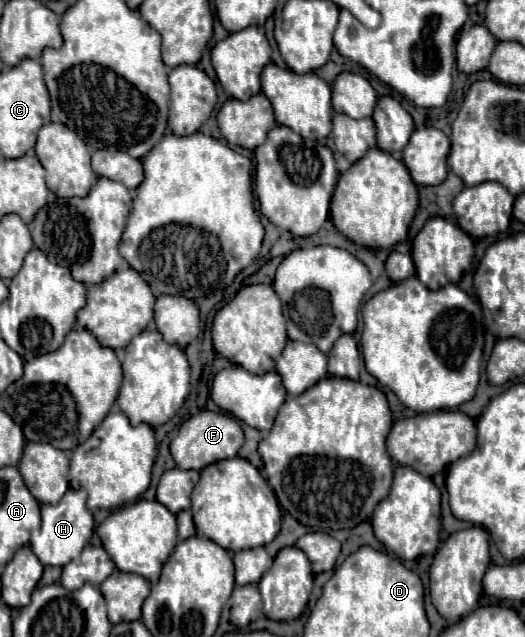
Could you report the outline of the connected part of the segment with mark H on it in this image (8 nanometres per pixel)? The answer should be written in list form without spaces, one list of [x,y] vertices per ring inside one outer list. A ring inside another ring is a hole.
[[[68,489],[60,499],[60,505],[42,505],[42,525],[30,537],[30,547],[40,559],[40,563],[62,567],[68,561],[80,557],[82,549],[88,545],[94,531],[94,519],[86,507],[86,497],[88,493],[84,489]]]

